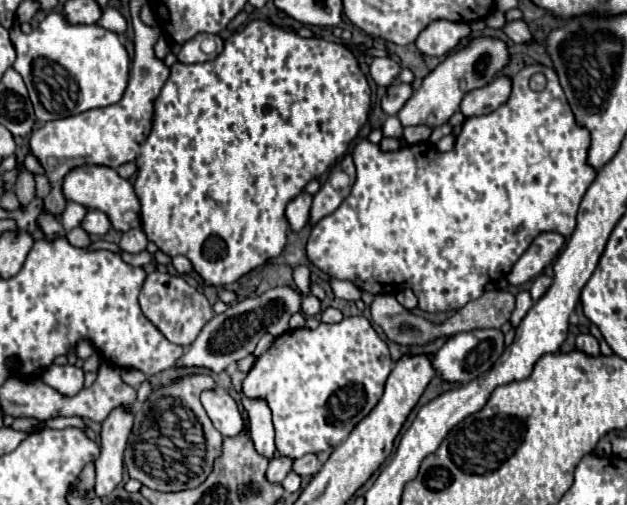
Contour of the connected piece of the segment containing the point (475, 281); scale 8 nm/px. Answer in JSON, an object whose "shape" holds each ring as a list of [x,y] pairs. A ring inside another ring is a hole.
{"shape":[[[539,63],[529,65],[529,67],[521,69],[511,81],[513,81],[513,89],[511,89],[511,95],[509,95],[507,103],[503,103],[497,111],[493,111],[489,115],[466,118],[461,133],[455,138],[455,147],[447,153],[437,151],[437,147],[431,141],[417,143],[417,145],[405,145],[397,151],[383,151],[383,149],[379,149],[379,145],[371,143],[369,139],[363,139],[361,143],[357,143],[355,149],[353,149],[353,163],[355,163],[355,169],[357,169],[357,181],[351,189],[349,197],[339,205],[339,209],[333,211],[331,215],[323,217],[313,227],[313,231],[309,235],[309,241],[307,241],[309,261],[317,269],[327,273],[331,279],[351,281],[355,287],[359,287],[361,291],[371,293],[371,295],[379,295],[379,293],[397,295],[403,289],[411,289],[419,299],[419,309],[421,311],[437,313],[437,311],[461,309],[465,303],[469,303],[469,301],[477,299],[479,295],[483,295],[483,287],[489,281],[497,281],[497,279],[505,277],[537,235],[541,235],[545,231],[553,231],[553,233],[559,233],[563,237],[569,237],[575,229],[575,215],[577,215],[579,203],[583,199],[583,193],[587,191],[587,187],[597,177],[597,171],[587,163],[591,135],[583,125],[577,123],[577,119],[575,119],[575,115],[573,115],[573,111],[567,103],[567,97],[565,97],[561,85],[559,85],[557,73],[551,67],[545,67],[545,65],[539,65]],[[533,73],[543,73],[547,77],[547,87],[539,93],[529,87],[529,79],[531,79]]]}

